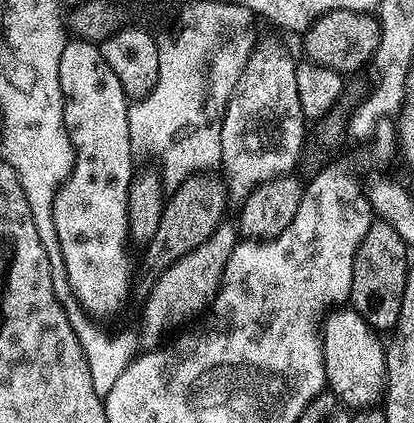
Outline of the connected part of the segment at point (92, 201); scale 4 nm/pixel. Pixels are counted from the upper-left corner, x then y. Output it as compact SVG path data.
M68 40L65 51L61 51L59 78L63 96L63 127L75 152L75 161L72 163L71 174L55 192L52 203L53 231L59 240L71 296L75 297L83 312L92 319L115 317L126 307L127 300L133 297L133 265L131 269L131 253L127 250L127 192L133 172L129 98L123 93L121 79L117 79L109 63L105 63L102 48L94 41Z

